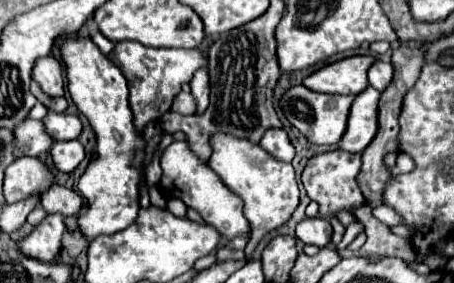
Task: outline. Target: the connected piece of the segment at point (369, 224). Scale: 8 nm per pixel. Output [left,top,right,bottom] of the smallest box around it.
[338,204,414,262]

